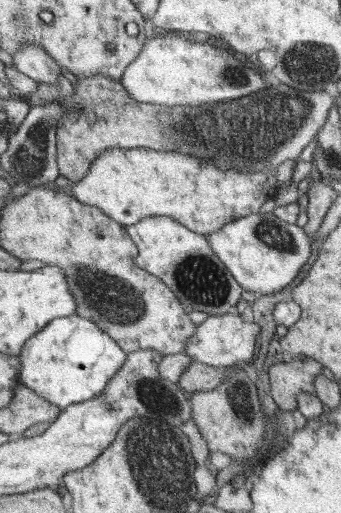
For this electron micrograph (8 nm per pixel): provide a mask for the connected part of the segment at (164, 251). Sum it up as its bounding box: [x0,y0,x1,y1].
[126,217,244,316]

